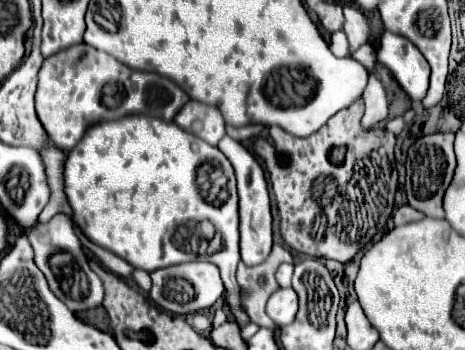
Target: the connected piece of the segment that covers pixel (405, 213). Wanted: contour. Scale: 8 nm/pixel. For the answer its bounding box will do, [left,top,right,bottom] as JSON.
[395,205,423,225]

